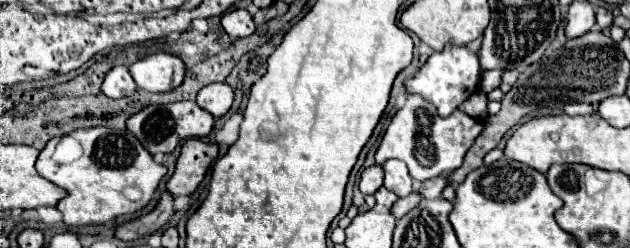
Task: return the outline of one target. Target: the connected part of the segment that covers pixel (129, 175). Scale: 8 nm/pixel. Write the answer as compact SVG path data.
M108 127L76 129L50 139L36 161L36 169L44 179L66 189L68 197L58 201L56 209L70 227L104 225L144 209L166 175L166 167L158 165L130 131L120 133Z

